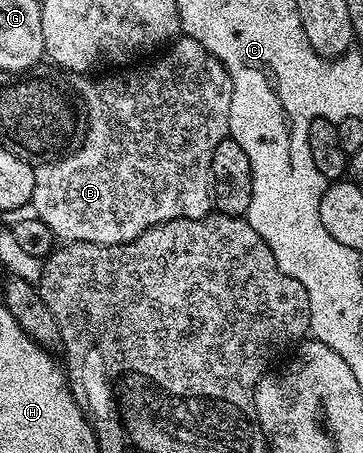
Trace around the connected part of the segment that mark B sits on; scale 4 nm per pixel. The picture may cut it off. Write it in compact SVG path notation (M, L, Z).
M186 36L172 41L149 68L133 66L107 76L84 76L80 81L86 108L87 135L77 150L55 162L35 166L34 213L50 226L56 239L102 246L127 243L141 232L169 220L199 219L210 213L213 151L230 130L232 84L228 72L203 45Z

